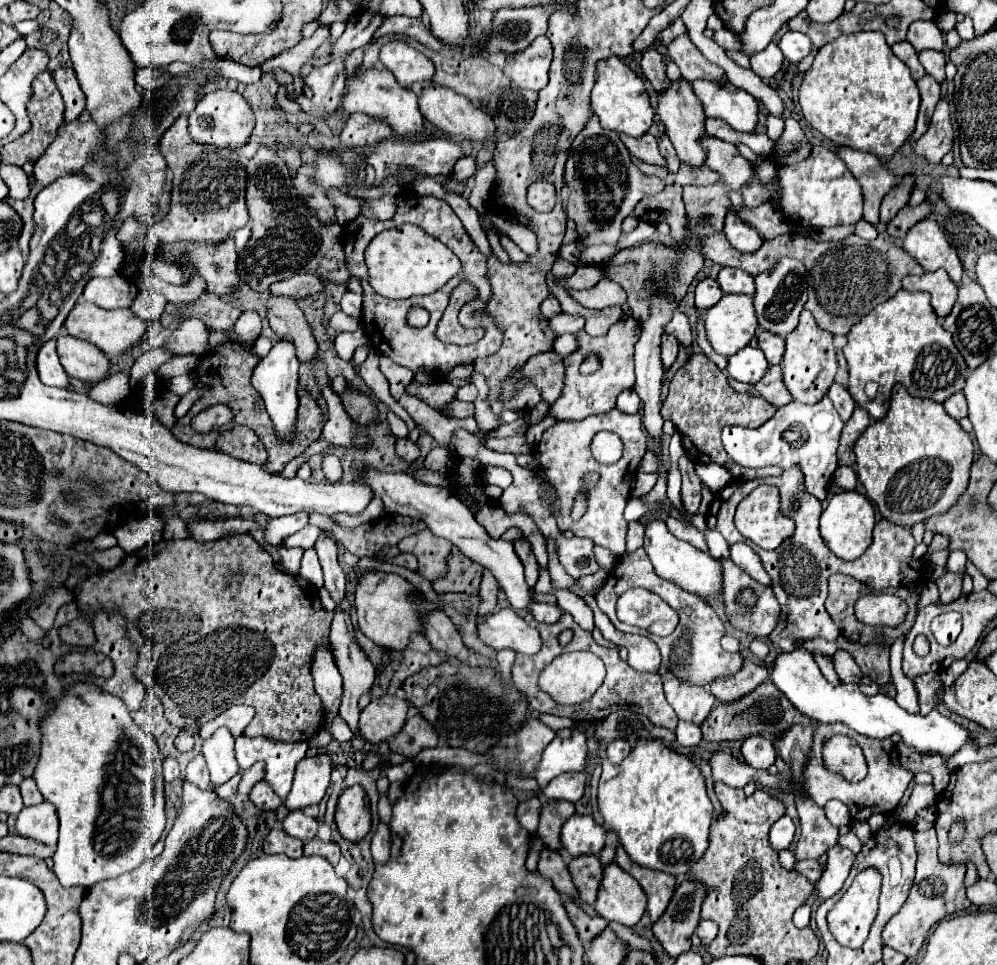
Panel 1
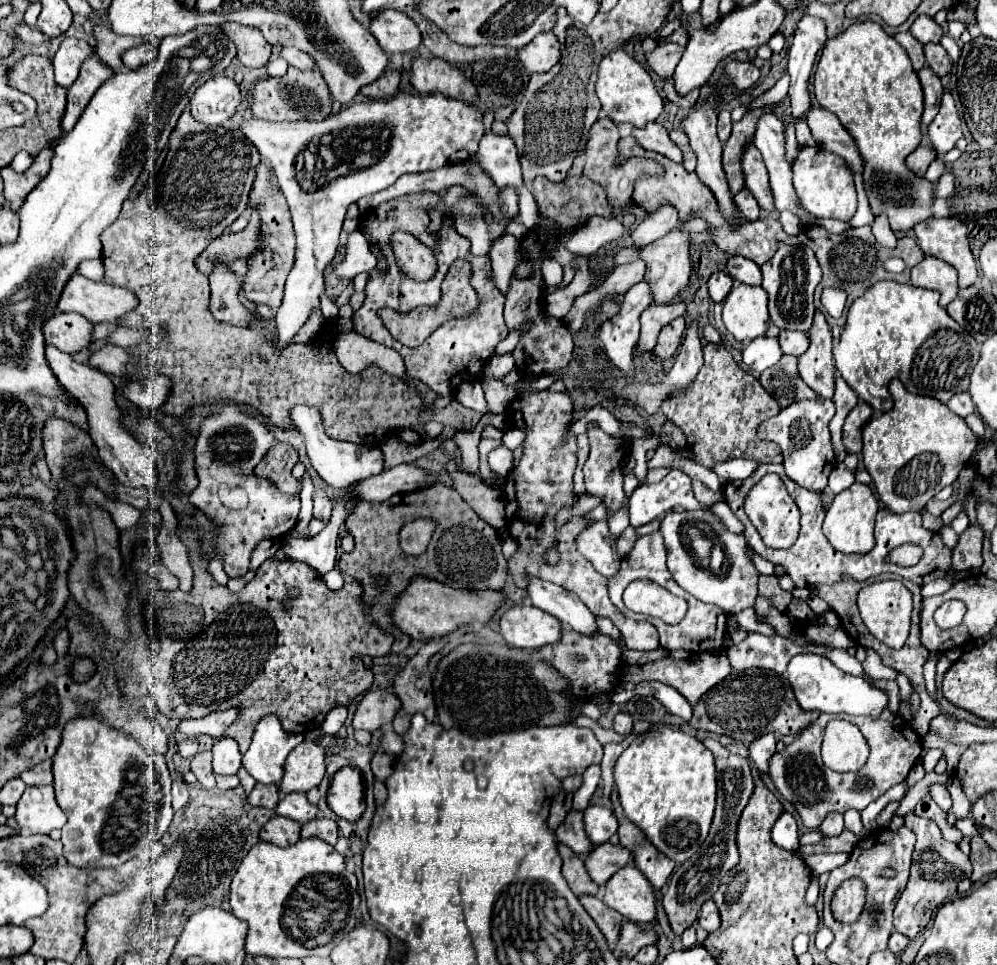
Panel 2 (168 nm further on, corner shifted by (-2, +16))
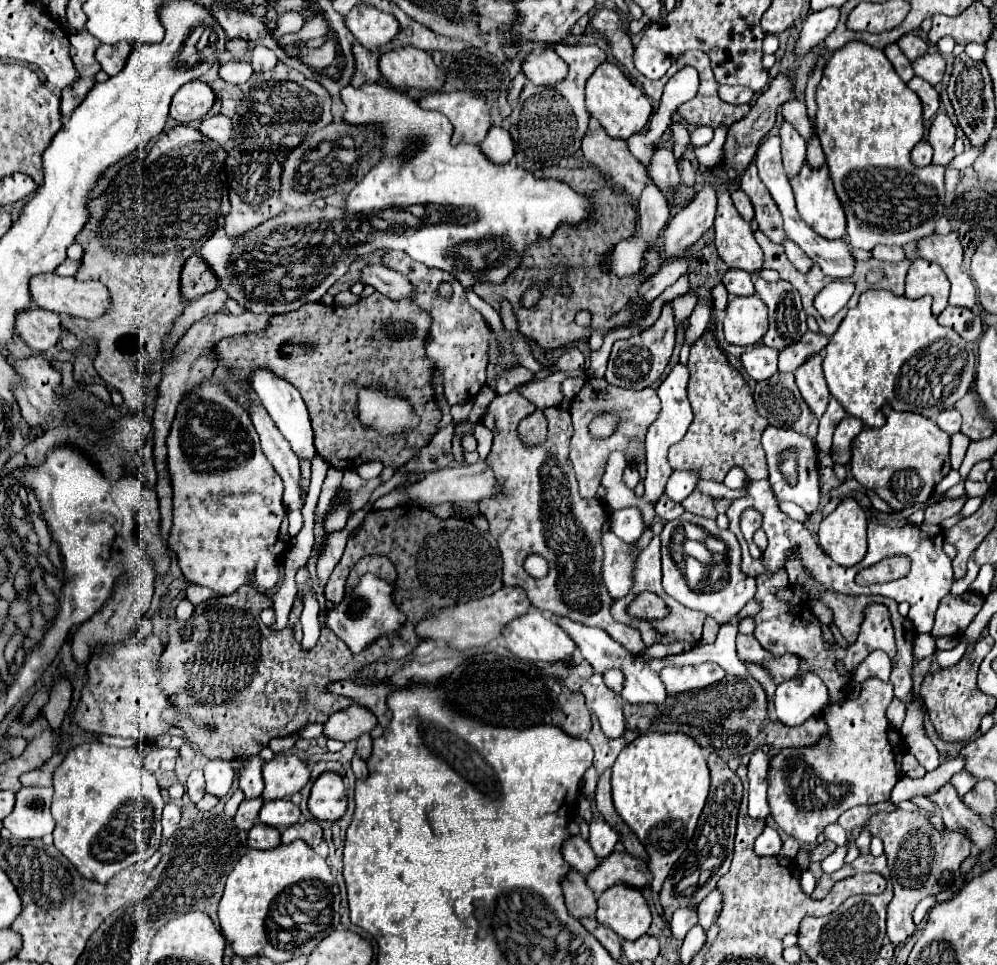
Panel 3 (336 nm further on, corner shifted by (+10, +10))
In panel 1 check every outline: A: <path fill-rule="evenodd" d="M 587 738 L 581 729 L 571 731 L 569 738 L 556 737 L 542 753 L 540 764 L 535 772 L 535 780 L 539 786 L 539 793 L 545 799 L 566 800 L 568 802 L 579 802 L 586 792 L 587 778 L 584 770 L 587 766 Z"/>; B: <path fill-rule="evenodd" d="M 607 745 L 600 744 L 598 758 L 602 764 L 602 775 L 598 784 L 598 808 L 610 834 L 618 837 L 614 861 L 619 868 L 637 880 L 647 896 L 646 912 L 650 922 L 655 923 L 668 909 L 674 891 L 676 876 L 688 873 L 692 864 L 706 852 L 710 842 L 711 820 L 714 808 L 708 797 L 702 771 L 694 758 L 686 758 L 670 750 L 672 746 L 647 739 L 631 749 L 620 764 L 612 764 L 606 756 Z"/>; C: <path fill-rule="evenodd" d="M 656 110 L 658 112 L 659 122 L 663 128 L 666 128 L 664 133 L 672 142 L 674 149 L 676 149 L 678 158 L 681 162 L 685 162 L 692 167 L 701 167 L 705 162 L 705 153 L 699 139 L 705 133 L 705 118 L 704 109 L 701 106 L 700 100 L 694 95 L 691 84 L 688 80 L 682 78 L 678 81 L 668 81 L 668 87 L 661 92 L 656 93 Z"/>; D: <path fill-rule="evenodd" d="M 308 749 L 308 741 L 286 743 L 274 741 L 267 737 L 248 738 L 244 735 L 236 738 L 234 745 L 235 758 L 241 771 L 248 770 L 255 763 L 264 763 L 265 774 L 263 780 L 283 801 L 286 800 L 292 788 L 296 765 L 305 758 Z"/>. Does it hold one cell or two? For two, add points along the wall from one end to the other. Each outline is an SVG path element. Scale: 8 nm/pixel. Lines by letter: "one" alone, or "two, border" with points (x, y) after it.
A: two, border (583, 771), (565, 771), (562, 774), (556, 775), (539, 789)
B: two, border (619, 845), (623, 847), (625, 853), (635, 863), (650, 869), (670, 873), (675, 877)
C: one
D: one

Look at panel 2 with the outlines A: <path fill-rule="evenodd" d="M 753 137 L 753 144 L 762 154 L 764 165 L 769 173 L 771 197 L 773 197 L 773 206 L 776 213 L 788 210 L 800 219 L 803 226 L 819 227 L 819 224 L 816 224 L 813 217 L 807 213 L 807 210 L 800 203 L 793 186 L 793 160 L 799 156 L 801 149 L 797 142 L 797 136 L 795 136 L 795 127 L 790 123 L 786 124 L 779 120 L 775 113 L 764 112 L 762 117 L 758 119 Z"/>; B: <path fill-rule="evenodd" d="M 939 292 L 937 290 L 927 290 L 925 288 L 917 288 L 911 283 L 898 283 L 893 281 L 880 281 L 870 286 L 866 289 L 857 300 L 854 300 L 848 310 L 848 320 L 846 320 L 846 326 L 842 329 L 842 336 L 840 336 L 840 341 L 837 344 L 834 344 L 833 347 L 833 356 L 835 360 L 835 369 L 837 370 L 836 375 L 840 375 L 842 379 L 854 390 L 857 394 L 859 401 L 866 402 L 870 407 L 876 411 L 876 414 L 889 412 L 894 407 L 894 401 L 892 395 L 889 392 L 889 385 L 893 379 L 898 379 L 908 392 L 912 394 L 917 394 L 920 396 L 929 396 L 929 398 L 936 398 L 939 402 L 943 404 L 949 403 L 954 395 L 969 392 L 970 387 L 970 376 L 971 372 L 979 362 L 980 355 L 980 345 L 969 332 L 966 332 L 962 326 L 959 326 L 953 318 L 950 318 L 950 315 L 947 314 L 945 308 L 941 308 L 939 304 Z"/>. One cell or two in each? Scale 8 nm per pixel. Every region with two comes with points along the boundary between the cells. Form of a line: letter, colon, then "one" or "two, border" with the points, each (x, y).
A: two, border (787, 124), (784, 132), (784, 148), (786, 157), (792, 161)
B: one

